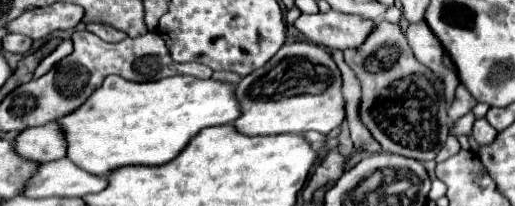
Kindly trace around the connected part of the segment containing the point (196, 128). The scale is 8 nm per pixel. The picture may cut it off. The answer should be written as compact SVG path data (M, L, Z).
M108 75L104 83L72 113L56 119L66 139L66 157L80 169L92 175L106 175L108 171L122 165L162 165L172 161L188 141L198 135L204 127L232 123L240 115L240 107L232 97L234 85L218 81L202 81L190 75L166 77L160 81L134 83L120 75Z

